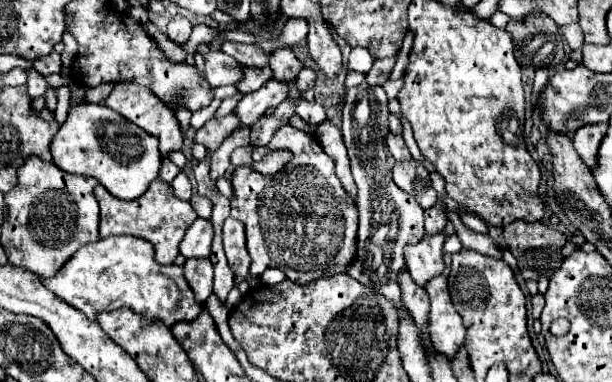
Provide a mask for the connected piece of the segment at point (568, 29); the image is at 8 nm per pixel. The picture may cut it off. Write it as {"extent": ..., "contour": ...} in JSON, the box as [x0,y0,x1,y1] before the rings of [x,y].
{"extent":[561,23,583,49],"contour":[[[579,23],[573,25],[563,25],[561,33],[565,35],[565,41],[569,43],[571,49],[581,49],[583,47],[583,31],[579,27]]]}

